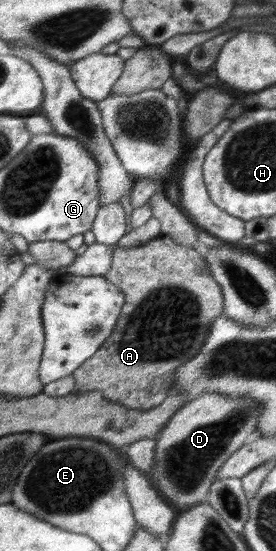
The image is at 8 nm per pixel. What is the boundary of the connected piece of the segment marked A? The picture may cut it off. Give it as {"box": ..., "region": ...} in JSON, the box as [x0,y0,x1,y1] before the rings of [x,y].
{"box":[69,235,223,412],"region":[[[167,235],[144,245],[122,247],[117,244],[112,254],[111,269],[104,277],[125,294],[125,304],[111,336],[71,374],[75,384],[69,395],[99,391],[110,402],[145,412],[163,403],[171,389],[175,368],[189,362],[201,350],[211,328],[211,320],[223,314],[223,289],[208,274],[206,260],[193,247],[177,244]]]}

